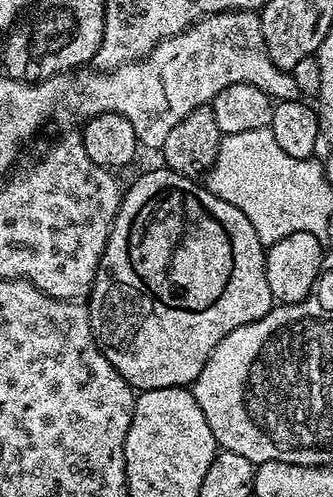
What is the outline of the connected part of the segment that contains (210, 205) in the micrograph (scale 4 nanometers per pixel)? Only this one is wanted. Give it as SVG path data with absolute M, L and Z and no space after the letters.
M159 167L160 169L152 169L149 173L144 173L132 186L127 186L126 192L123 194L120 202L120 210L116 212L116 217L112 220L112 229L108 233L108 243L104 248L104 255L100 260L100 270L96 273L96 282L92 284L92 292L86 301L88 318L90 319L90 327L92 334L96 340L96 345L104 352L104 358L107 359L112 366L120 372L121 377L132 386L133 390L143 391L145 389L174 389L177 387L191 386L192 382L198 379L198 375L202 371L202 367L206 367L206 363L212 358L212 353L218 347L218 343L222 343L222 339L226 339L226 335L230 335L230 331L238 331L238 327L246 327L250 323L254 323L258 319L262 319L274 307L272 292L270 291L270 283L266 279L266 267L264 266L264 258L266 256L266 247L258 239L258 235L254 231L254 227L250 227L250 219L246 219L246 215L242 215L242 211L238 211L238 207L234 207L230 203L226 203L222 199L218 199L203 184L197 183L193 178L186 177L182 173L175 173L173 169L167 167Z

